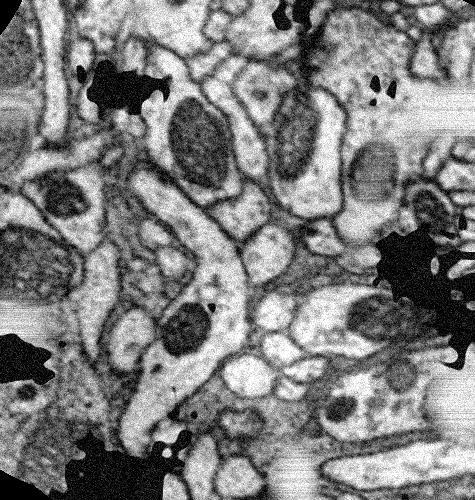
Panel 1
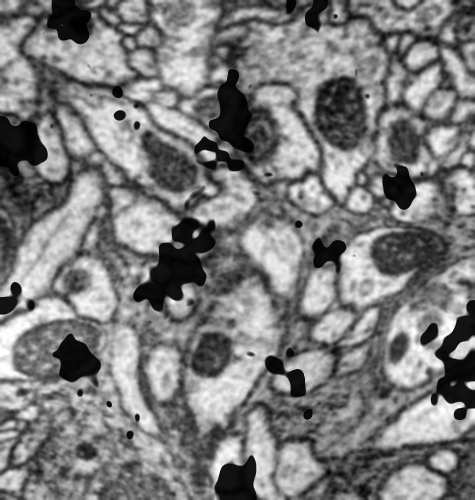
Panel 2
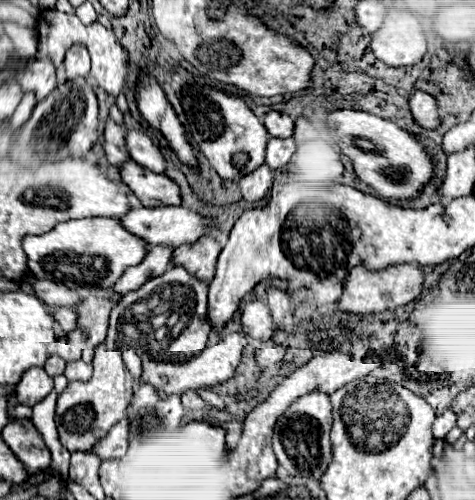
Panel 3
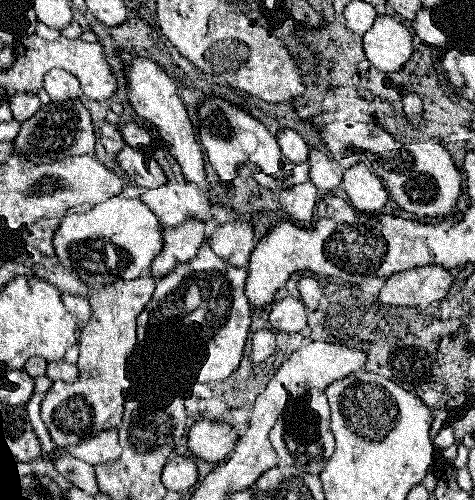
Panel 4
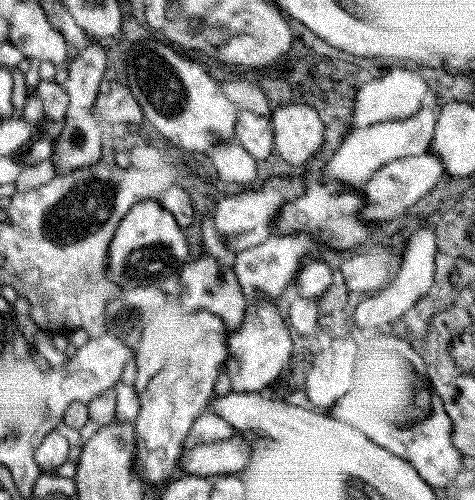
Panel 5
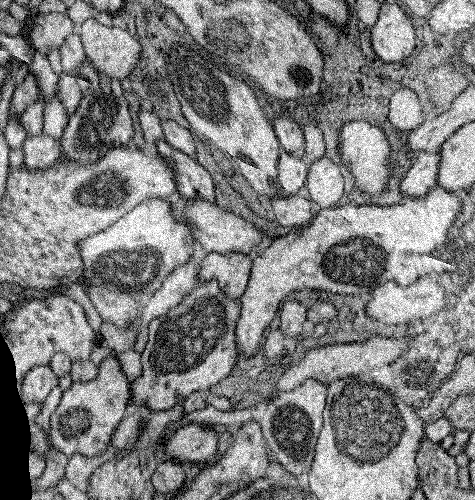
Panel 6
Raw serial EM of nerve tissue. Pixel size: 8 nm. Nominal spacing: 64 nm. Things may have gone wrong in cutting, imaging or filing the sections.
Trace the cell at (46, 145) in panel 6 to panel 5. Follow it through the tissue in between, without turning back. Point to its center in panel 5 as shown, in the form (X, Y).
(32, 176)

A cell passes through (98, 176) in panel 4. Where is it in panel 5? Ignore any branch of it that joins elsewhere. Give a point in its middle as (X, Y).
(54, 252)

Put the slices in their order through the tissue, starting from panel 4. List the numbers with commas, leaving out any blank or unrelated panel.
4, 3, 6, 1, 2, 5

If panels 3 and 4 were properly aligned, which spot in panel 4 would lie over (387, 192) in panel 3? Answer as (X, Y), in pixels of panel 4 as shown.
(413, 207)

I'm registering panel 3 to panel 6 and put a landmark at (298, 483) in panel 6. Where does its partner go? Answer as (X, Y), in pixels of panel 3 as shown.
(305, 484)

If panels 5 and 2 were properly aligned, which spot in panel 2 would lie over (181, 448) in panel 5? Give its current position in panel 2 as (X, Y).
(66, 112)

